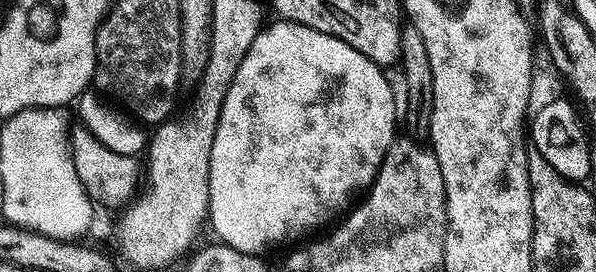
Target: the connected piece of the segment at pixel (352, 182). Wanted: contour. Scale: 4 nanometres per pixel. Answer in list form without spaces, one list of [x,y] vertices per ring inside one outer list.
[[[278,18],[275,21],[275,24],[267,23],[262,31],[256,34],[256,42],[248,46],[248,54],[244,54],[244,62],[240,62],[240,70],[236,70],[236,78],[232,78],[228,98],[224,98],[224,106],[220,110],[220,122],[216,126],[216,138],[212,142],[212,158],[210,159],[209,227],[214,227],[214,232],[218,235],[215,237],[221,243],[232,246],[232,250],[240,250],[244,254],[253,256],[262,256],[269,248],[274,248],[285,240],[294,240],[297,236],[320,227],[321,224],[329,225],[335,217],[345,213],[355,199],[354,192],[361,193],[374,183],[400,125],[392,86],[389,84],[387,73],[379,65],[364,58],[360,50],[348,46],[348,42],[332,34],[312,30],[303,24],[293,24],[291,20]]]

